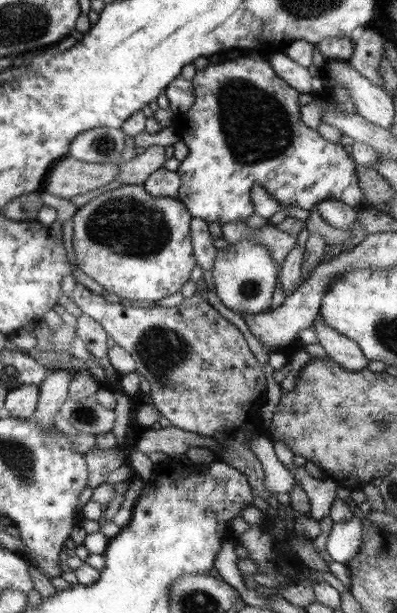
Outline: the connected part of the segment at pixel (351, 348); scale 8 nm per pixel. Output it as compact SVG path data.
M318 316L313 324L318 343L324 347L327 356L347 370L360 371L367 367L369 358L357 342L352 341L336 328L329 326L324 318Z

